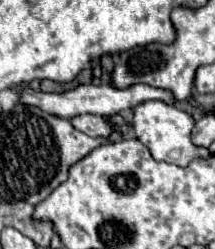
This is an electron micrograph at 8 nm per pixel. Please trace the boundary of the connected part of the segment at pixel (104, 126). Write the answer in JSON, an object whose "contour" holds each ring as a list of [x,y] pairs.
{"contour":[[[77,115],[71,119],[71,123],[75,129],[79,129],[91,137],[105,137],[107,139],[113,133],[111,125],[101,115]]]}

